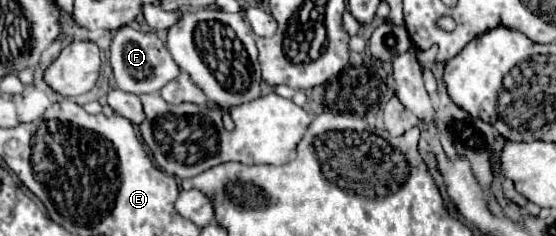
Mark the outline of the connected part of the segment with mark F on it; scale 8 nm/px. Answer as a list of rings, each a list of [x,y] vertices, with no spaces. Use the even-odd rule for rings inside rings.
[[[133,27],[117,29],[109,51],[111,51],[109,63],[111,63],[117,87],[127,93],[133,93],[133,95],[159,93],[169,81],[173,81],[181,73],[179,65],[173,61],[169,49],[167,49],[167,45],[155,33],[139,31]]]

